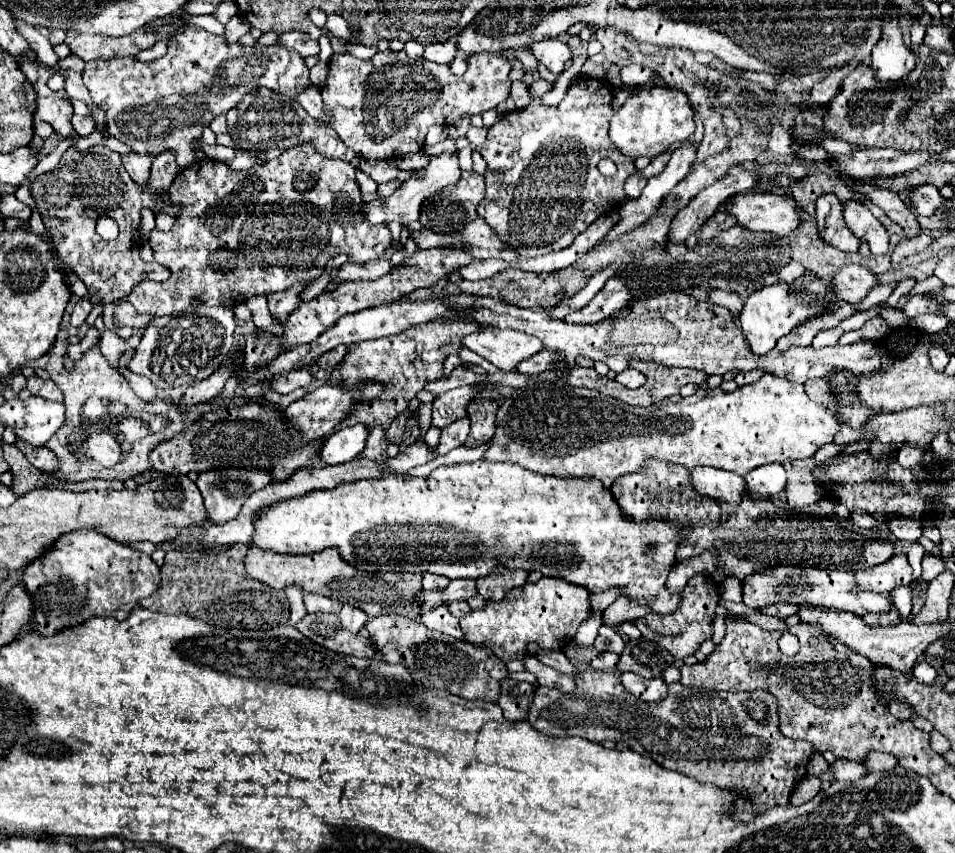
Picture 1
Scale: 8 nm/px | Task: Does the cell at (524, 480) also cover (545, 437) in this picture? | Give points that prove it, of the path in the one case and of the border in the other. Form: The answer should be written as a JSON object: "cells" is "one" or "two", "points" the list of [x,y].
{"cells":"two","points":[[483,460],[490,463],[512,462],[520,464],[531,472],[544,474],[545,476],[556,476],[557,478],[582,479],[582,477],[587,477]]}

